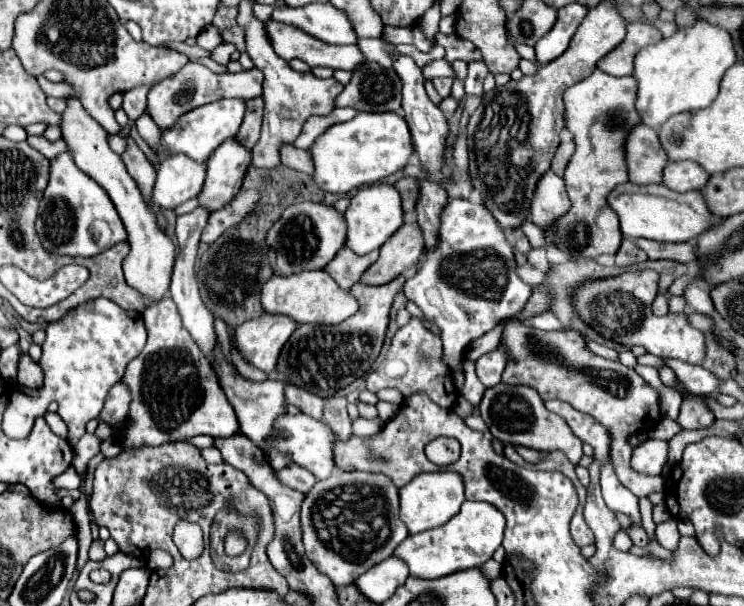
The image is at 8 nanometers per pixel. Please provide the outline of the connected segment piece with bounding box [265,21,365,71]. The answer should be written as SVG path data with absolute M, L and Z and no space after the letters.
M267 21L265 25L273 49L285 61L297 57L309 67L331 67L345 71L355 71L365 63L365 55L359 51L357 45L331 45L287 23Z

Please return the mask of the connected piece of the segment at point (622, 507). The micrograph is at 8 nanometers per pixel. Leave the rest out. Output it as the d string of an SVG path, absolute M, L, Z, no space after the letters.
M607 461L601 467L601 487L603 487L603 499L605 499L605 503L607 503L609 509L627 513L633 519L631 527L641 525L639 499L625 485L619 483L619 479L617 479L613 467L611 467L611 461Z

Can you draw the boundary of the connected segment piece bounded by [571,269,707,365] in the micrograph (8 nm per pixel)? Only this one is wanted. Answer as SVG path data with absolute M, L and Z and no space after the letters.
M653 269L629 271L621 275L581 281L571 291L571 305L575 315L607 341L613 341L627 349L643 345L651 355L701 365L703 359L707 357L705 333L689 323L687 313L667 313L663 317L653 315L651 305L657 295L657 289L659 289L657 271Z

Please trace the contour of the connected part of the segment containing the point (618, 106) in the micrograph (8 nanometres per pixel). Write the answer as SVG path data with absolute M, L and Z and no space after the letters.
M595 69L587 79L565 91L567 129L575 137L575 153L565 169L565 187L571 199L571 209L543 229L547 243L553 243L569 257L597 259L599 255L615 255L621 245L619 219L607 203L607 195L615 185L627 181L623 161L623 143L639 119L633 107L637 81L633 77L613 77Z

